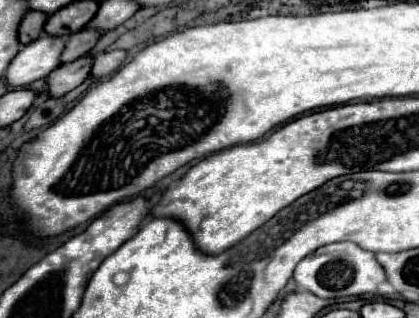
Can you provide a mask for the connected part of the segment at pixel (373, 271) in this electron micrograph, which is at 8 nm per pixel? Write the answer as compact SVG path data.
M336 242L322 246L316 252L308 254L304 260L300 260L294 270L294 280L298 282L298 286L320 298L344 298L344 296L374 294L378 290L378 284L386 280L386 272L376 262L372 252L362 250L354 242Z

